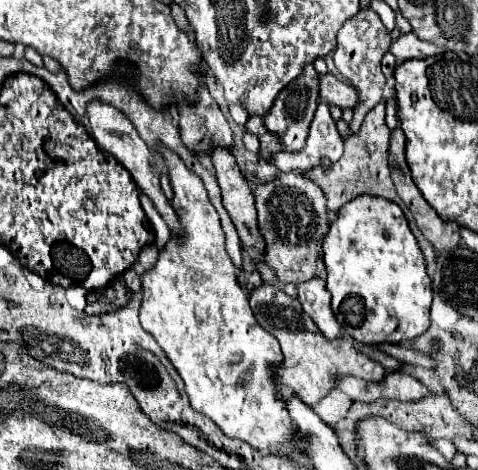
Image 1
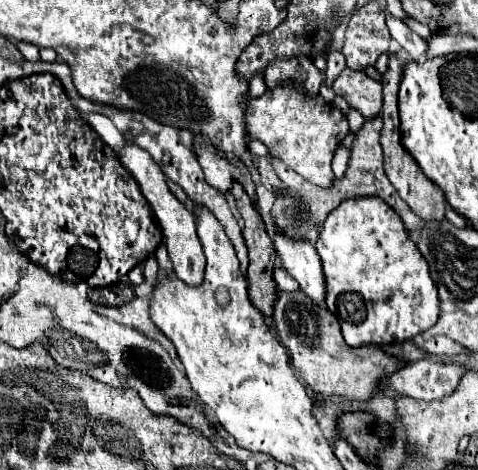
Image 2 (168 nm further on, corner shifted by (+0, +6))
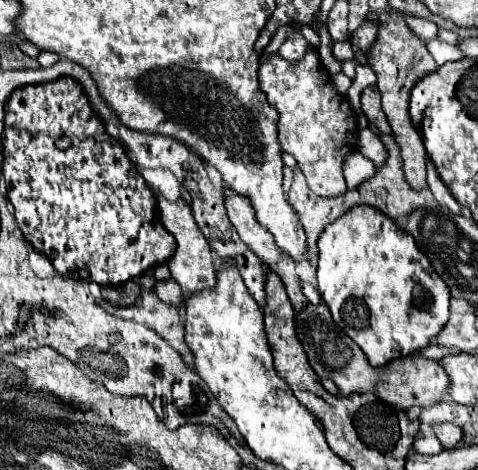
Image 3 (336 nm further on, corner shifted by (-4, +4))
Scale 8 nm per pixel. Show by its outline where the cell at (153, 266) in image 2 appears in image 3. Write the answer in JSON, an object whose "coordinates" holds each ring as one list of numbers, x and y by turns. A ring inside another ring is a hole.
{"coordinates":[[167,280,167,282,157,282,155,286,155,294,159,296,159,300,173,304,173,306,183,306,185,298,183,298,183,290,175,280]]}

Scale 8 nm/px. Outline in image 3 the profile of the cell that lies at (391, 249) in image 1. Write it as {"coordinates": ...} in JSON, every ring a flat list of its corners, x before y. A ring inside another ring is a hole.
{"coordinates":[[351,208,339,220,331,222,319,236,317,290,323,296,335,324,359,344,373,366,385,366,395,358,403,358,423,350,449,320,449,288,445,280,431,268,431,262,419,252,411,234,401,230,393,220,381,216,375,208]]}

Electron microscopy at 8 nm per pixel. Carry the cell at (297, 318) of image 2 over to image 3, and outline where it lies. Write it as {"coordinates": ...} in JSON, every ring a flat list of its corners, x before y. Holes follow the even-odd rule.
{"coordinates":[[309,304,305,310,295,314,297,336,307,352,311,368,319,378,331,378,343,396,349,394,365,394,373,392,379,400,387,400,397,408,409,410,413,406,427,408,441,402,449,390,449,376,443,366,435,360,423,358,421,354,411,354,407,358,397,358,387,366,373,368,363,356,361,348,341,332,341,328,333,322,325,304,313,306]]}

